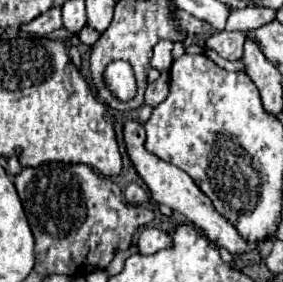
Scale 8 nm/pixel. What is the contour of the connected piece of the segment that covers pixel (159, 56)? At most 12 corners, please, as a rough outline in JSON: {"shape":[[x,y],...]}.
{"shape":[[158,41],[152,69],[166,73],[172,65],[172,41]]}

